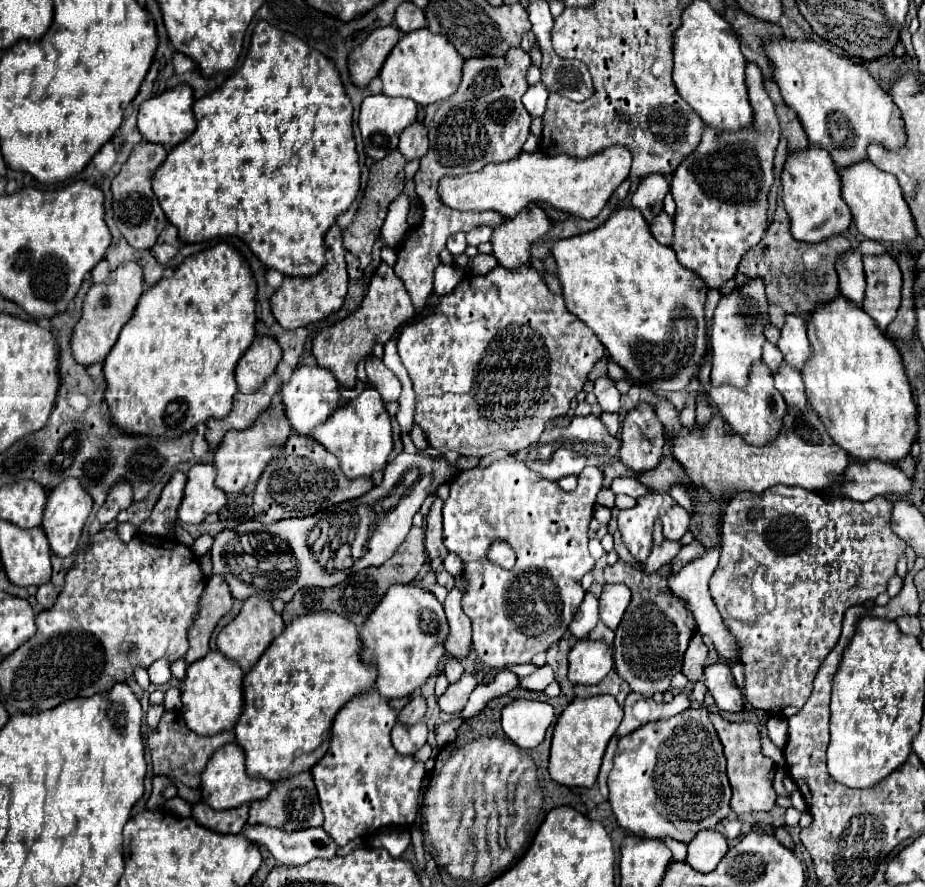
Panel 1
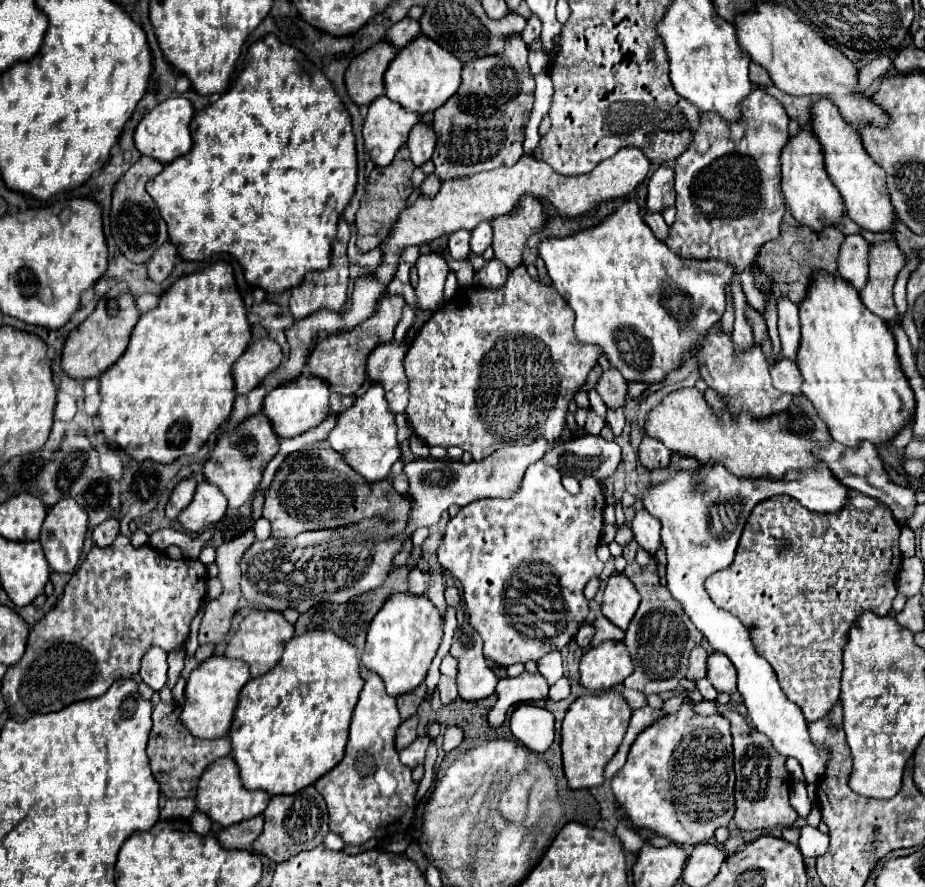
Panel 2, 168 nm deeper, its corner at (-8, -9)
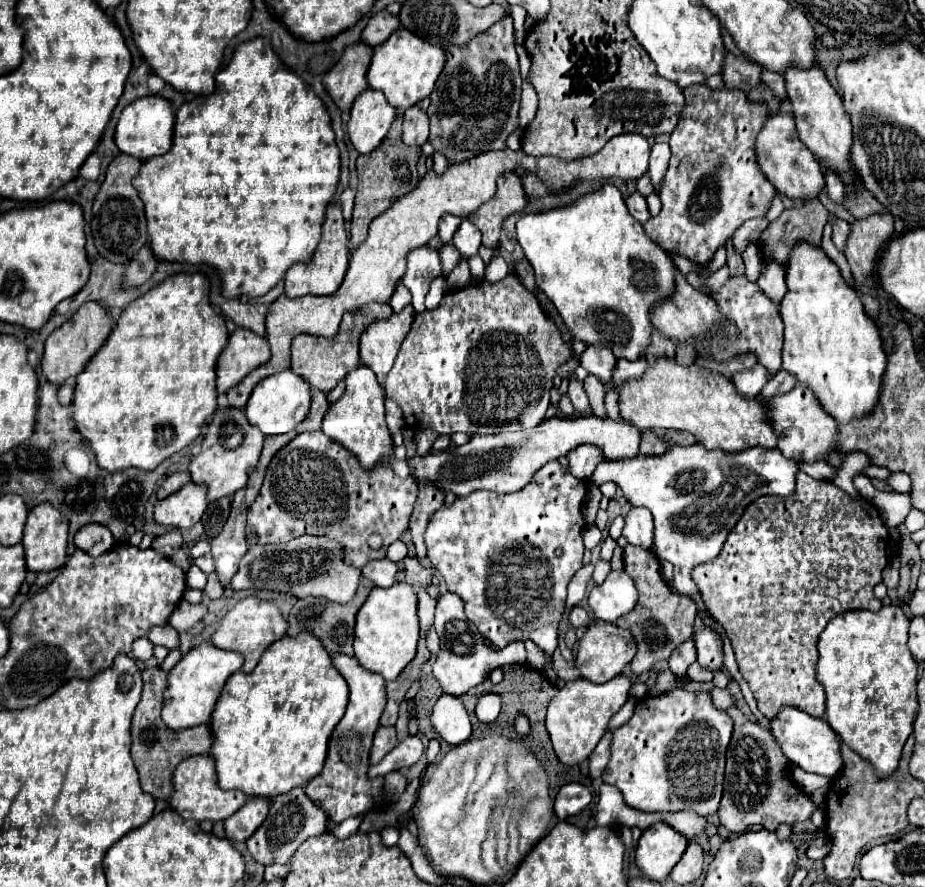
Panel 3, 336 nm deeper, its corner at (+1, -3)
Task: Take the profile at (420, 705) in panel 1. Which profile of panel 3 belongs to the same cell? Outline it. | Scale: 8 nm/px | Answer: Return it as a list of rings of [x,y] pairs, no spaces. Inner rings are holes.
[[[389,726],[389,728],[379,728],[375,732],[375,740],[373,740],[373,746],[371,746],[371,764],[377,764],[381,762],[381,758],[391,752],[393,748],[397,746],[397,738],[395,738],[395,728]]]

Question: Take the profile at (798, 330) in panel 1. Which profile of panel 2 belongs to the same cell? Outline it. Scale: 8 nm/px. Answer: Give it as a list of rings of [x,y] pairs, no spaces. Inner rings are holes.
[[[788,298],[778,300],[778,332],[782,342],[782,356],[796,360],[796,352],[800,346],[800,316],[798,306],[792,304]]]

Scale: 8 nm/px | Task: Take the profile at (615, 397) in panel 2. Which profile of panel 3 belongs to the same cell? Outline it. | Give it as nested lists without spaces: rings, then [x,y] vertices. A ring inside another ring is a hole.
[[[587,346],[587,350],[581,354],[581,366],[597,376],[603,384],[607,384],[611,380],[611,372],[617,364],[613,352],[609,348],[603,348],[603,346]]]

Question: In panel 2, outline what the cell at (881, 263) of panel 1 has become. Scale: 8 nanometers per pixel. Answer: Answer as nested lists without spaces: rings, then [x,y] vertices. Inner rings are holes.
[[[894,242],[874,244],[870,248],[868,284],[860,292],[864,306],[884,322],[894,322],[898,310],[892,298],[892,288],[898,272],[904,268],[904,254]]]

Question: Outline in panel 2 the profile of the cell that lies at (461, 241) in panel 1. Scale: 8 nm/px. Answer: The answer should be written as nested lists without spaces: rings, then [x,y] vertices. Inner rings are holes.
[[[460,230],[456,234],[450,236],[450,242],[448,242],[448,252],[454,260],[466,260],[468,254],[470,254],[470,232],[466,230]]]

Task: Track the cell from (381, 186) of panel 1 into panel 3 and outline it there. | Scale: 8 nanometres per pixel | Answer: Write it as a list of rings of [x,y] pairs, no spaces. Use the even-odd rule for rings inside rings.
[[[397,110],[397,120],[391,124],[391,132],[387,132],[387,136],[383,138],[383,144],[379,144],[379,148],[375,152],[361,154],[357,158],[359,182],[357,182],[357,198],[355,198],[353,220],[351,220],[351,228],[349,228],[349,232],[351,232],[349,248],[351,250],[355,250],[367,238],[367,228],[369,228],[371,220],[375,216],[379,216],[381,212],[385,212],[397,198],[411,192],[421,180],[421,176],[417,172],[421,146],[411,148],[411,146],[403,144],[401,122],[403,122],[403,110]]]

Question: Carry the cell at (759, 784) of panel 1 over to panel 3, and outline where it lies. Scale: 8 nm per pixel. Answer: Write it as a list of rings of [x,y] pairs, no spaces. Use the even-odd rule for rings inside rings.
[[[729,708],[727,714],[735,722],[735,730],[727,748],[727,772],[725,788],[719,804],[719,820],[729,832],[745,832],[749,826],[763,826],[775,830],[779,824],[797,824],[809,820],[811,812],[817,808],[801,788],[791,778],[789,760],[779,748],[775,736],[751,722],[739,708]]]

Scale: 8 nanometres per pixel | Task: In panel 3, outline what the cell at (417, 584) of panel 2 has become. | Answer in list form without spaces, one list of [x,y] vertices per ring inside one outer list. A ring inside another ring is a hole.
[[[365,366],[351,370],[351,374],[345,376],[345,392],[341,394],[341,398],[335,404],[329,406],[329,410],[323,418],[323,434],[329,436],[331,440],[339,442],[341,446],[345,446],[349,452],[353,452],[365,468],[379,464],[383,458],[389,458],[395,474],[405,478],[410,475],[407,459],[391,458],[393,456],[393,440],[391,440],[387,424],[385,424],[383,402],[385,402],[385,392],[381,388],[381,384],[377,382],[375,372]]]

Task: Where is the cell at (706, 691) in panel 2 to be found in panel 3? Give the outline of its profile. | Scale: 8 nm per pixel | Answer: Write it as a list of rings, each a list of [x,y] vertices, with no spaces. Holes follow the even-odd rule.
[[[699,662],[691,664],[687,670],[687,676],[695,682],[711,682],[713,680],[713,672],[709,668],[703,668]]]

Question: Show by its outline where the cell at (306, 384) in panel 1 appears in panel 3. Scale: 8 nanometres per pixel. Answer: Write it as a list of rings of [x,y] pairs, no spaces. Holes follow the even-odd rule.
[[[283,370],[279,374],[273,374],[265,380],[261,380],[245,406],[245,416],[251,424],[255,424],[265,436],[273,436],[273,434],[285,434],[291,432],[297,424],[301,424],[309,412],[311,406],[311,388],[309,384],[297,376],[291,370]]]

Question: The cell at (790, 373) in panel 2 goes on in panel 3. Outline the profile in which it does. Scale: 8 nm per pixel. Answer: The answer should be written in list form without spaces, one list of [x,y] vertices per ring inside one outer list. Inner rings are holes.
[[[755,364],[751,368],[743,368],[739,372],[735,372],[731,376],[731,382],[735,386],[735,390],[739,392],[739,396],[747,396],[747,398],[757,398],[761,388],[767,384],[769,380],[769,372],[761,366],[761,364]]]

